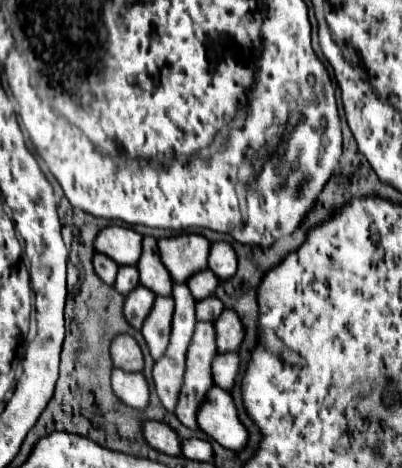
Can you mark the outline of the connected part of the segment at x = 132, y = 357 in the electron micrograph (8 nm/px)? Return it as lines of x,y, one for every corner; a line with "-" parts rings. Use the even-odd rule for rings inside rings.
120,334
120,336
116,336
112,340
110,356
112,356
114,368
132,370
132,372
142,372
142,368
144,368
142,350
136,344
136,340
132,336
128,336
128,334

